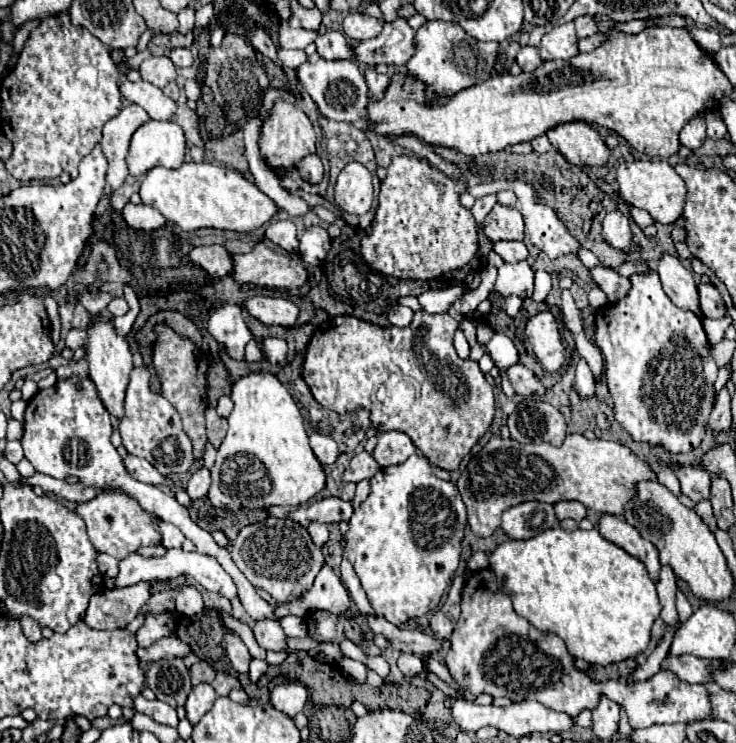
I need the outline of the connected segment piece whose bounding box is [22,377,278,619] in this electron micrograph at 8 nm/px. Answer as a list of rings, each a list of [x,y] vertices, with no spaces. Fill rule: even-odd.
[[[70,377],[70,379],[64,379],[64,381],[56,381],[56,385],[54,387],[50,387],[50,389],[44,389],[44,391],[38,391],[30,401],[28,401],[28,407],[26,407],[26,417],[24,417],[24,435],[22,435],[22,447],[24,447],[24,457],[34,465],[34,469],[38,471],[38,473],[44,473],[44,475],[50,475],[50,477],[54,477],[54,479],[66,479],[66,477],[70,477],[70,475],[76,475],[78,479],[80,479],[80,483],[84,483],[84,485],[92,485],[92,487],[120,487],[120,489],[124,489],[124,493],[128,493],[130,497],[134,497],[138,503],[140,503],[140,507],[142,509],[146,509],[148,513],[154,513],[154,515],[158,515],[160,519],[164,519],[164,521],[170,521],[170,523],[174,523],[176,527],[180,527],[182,529],[182,533],[196,545],[196,549],[198,549],[198,553],[206,553],[206,555],[214,555],[216,559],[218,559],[218,563],[228,571],[228,575],[234,579],[234,583],[236,583],[236,587],[238,587],[238,597],[240,597],[240,601],[242,601],[242,605],[244,605],[244,609],[246,609],[246,613],[252,617],[252,619],[258,619],[258,617],[274,617],[274,619],[278,619],[276,615],[274,615],[274,611],[272,611],[272,605],[270,603],[266,603],[258,593],[256,593],[256,589],[250,585],[250,581],[240,573],[240,569],[234,565],[234,561],[230,559],[230,553],[228,553],[228,549],[224,549],[224,547],[220,547],[220,545],[216,545],[216,541],[212,539],[212,535],[208,533],[208,531],[204,531],[204,529],[200,529],[192,519],[190,519],[190,515],[188,515],[188,511],[186,511],[186,507],[182,507],[174,497],[170,497],[170,495],[166,495],[166,493],[162,493],[158,487],[154,487],[154,485],[146,485],[146,483],[138,483],[136,479],[132,479],[130,475],[128,475],[128,471],[126,471],[126,467],[124,467],[124,463],[122,463],[122,457],[118,455],[118,451],[114,449],[114,445],[110,443],[110,433],[112,433],[112,423],[110,423],[110,415],[108,415],[108,411],[104,409],[104,405],[102,405],[102,401],[100,401],[100,397],[98,397],[98,391],[96,391],[96,387],[94,387],[94,383],[90,381],[90,379],[80,379],[80,377]]]

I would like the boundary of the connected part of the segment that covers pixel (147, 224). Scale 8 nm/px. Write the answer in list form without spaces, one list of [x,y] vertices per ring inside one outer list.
[[[132,203],[124,207],[124,221],[138,231],[154,231],[166,223],[160,211],[146,205],[132,205]]]

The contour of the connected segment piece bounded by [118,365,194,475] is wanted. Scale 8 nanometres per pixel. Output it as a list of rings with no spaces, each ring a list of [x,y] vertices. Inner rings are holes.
[[[144,365],[134,367],[130,373],[130,383],[126,387],[124,399],[124,417],[118,419],[118,431],[126,451],[150,461],[162,475],[186,473],[194,465],[192,443],[182,429],[180,415],[160,393],[150,389],[150,371]]]

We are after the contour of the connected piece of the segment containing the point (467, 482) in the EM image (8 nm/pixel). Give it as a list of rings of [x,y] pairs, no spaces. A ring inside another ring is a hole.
[[[566,435],[560,447],[550,443],[518,443],[514,439],[492,437],[462,471],[456,487],[468,509],[468,525],[478,537],[490,537],[500,525],[502,513],[524,501],[580,501],[588,509],[622,515],[624,503],[634,497],[634,485],[644,479],[656,479],[650,467],[628,447],[606,441],[586,439],[584,435]]]

